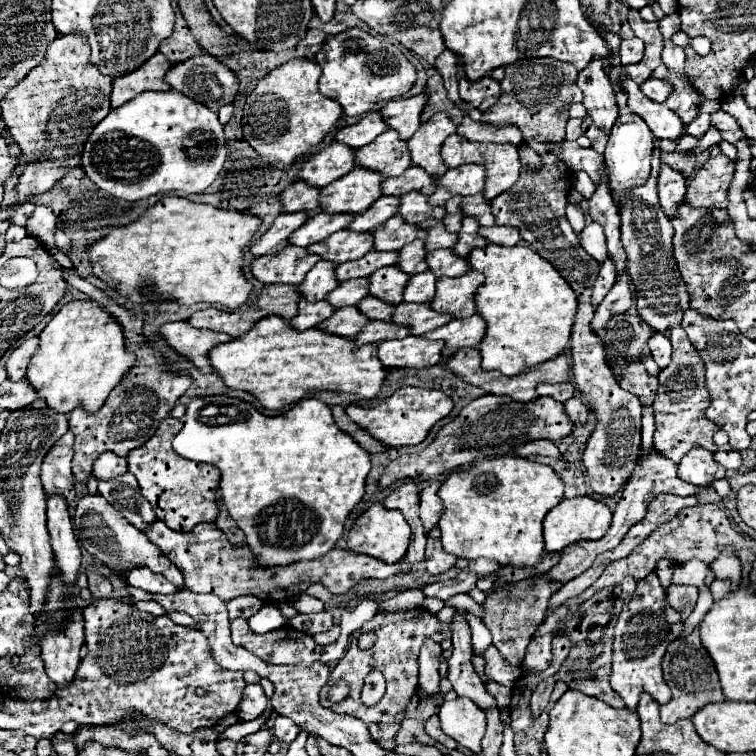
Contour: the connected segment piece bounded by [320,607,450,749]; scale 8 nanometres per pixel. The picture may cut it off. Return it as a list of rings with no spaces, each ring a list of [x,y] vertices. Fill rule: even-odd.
[[[422,607],[418,609],[410,609],[410,611],[398,611],[398,613],[380,613],[376,615],[372,621],[364,623],[358,631],[352,633],[350,643],[346,647],[344,657],[338,661],[338,665],[332,669],[332,677],[330,683],[336,681],[346,681],[350,685],[350,695],[344,701],[330,701],[326,693],[320,693],[320,701],[324,707],[336,711],[336,713],[348,713],[348,715],[358,715],[358,719],[362,719],[372,735],[374,741],[378,741],[380,745],[384,745],[384,749],[394,749],[396,743],[392,741],[392,737],[396,735],[400,721],[404,717],[404,709],[412,697],[412,693],[416,693],[418,689],[418,651],[424,643],[424,639],[432,637],[434,641],[442,641],[446,639],[446,635],[450,633],[450,627],[436,621],[434,615]],[[362,633],[374,633],[376,635],[376,643],[370,649],[360,649],[358,647],[358,637]],[[370,669],[380,669],[386,677],[386,693],[384,697],[374,705],[374,707],[366,707],[360,701],[360,689],[362,689],[362,681],[368,675]]]

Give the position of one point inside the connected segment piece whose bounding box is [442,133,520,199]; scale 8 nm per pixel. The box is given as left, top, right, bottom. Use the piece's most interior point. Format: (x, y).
(502, 166)

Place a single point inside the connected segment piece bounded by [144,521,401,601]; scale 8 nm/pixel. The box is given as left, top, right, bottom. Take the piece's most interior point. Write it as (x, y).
(210, 564)

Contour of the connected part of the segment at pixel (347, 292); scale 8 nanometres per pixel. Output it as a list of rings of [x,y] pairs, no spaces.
[[[362,277],[340,283],[326,299],[330,305],[334,305],[334,309],[340,309],[348,305],[358,305],[366,295],[368,295],[368,279]]]

